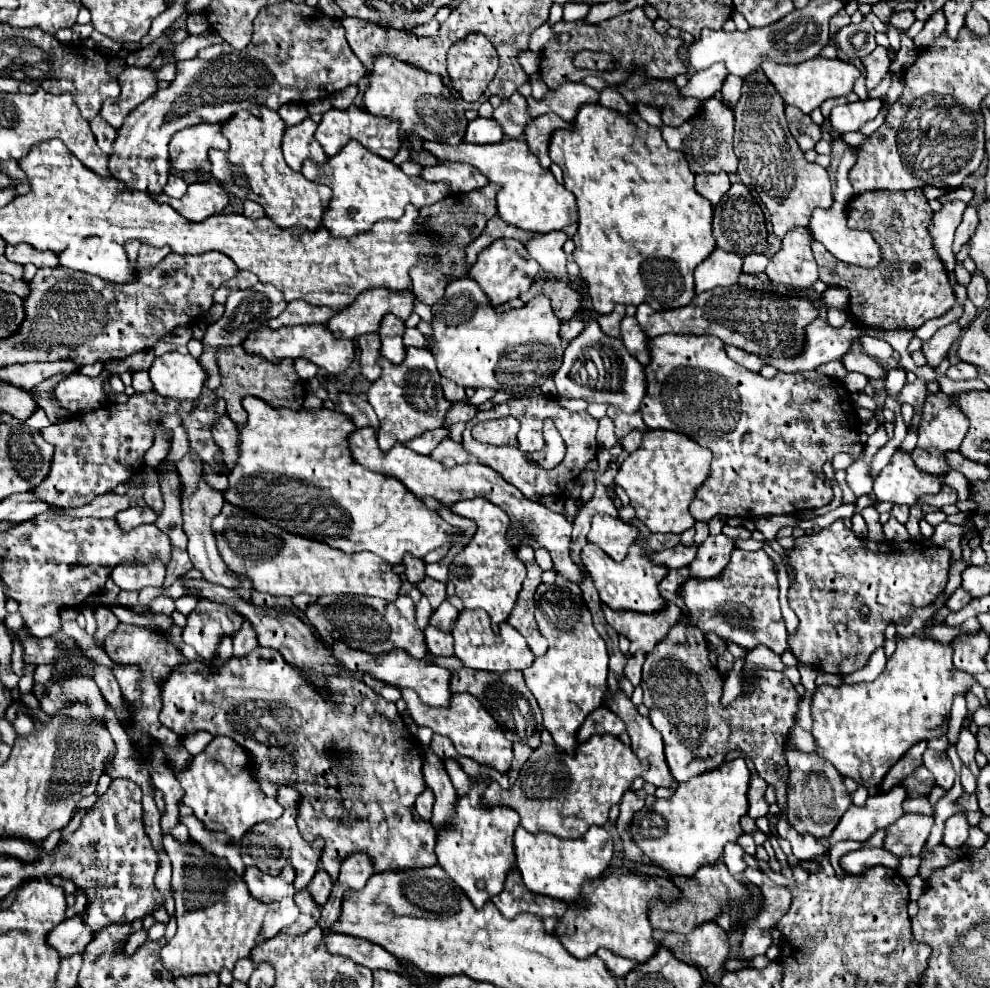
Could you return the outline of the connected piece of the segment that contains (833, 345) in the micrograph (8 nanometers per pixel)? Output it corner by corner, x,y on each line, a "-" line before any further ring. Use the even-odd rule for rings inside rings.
814,319
810,325
806,325
804,331
806,341
800,355
792,359
766,359
766,365
784,373
814,371
822,363
842,359
850,343
856,341
862,333
856,329
856,325
852,325
852,321
848,321
842,329
834,329
824,319

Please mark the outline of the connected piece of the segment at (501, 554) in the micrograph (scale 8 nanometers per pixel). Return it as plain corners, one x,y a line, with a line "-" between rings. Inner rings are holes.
486,497
458,501
452,505
452,511
472,519
478,525
478,531
474,533
472,541
458,555
454,555
454,561
450,563
450,581
454,583
456,595
462,599
464,607
484,609
492,619
492,627
496,629
496,625
506,621
512,613
522,589
522,581
526,577
524,563
516,557
514,549
506,541
508,515
500,507
492,505
492,501

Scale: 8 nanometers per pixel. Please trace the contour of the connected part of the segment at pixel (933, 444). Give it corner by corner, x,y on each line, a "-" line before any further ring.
928,393
924,403
924,419
920,423
920,435
918,435
918,453
912,453
912,459
916,465
932,475
948,473
948,465
944,465
944,453
946,451
958,451
964,435
968,431
968,419
964,413
960,413
958,407
952,407
950,397
940,393

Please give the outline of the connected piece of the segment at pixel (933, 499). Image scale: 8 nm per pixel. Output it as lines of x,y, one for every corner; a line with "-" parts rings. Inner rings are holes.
942,483
942,489
936,495
924,495
924,497
920,497
918,505
922,505
922,503
928,503
928,505
932,505
936,509
940,509
944,505
954,505
956,503
956,491
952,491
946,483

